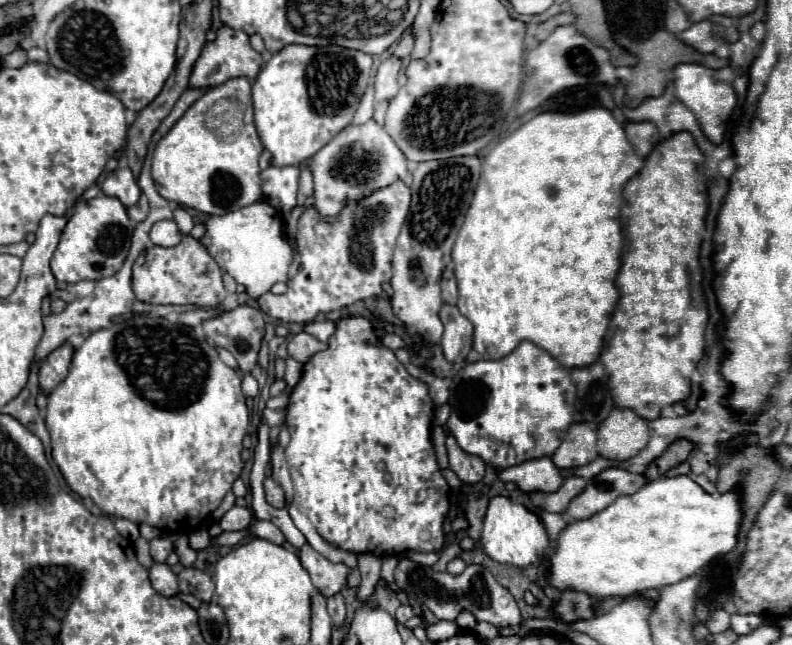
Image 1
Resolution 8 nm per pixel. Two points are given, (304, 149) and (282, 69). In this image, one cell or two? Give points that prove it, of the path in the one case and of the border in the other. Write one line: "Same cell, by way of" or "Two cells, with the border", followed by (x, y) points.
Same cell, by way of (293, 109)

